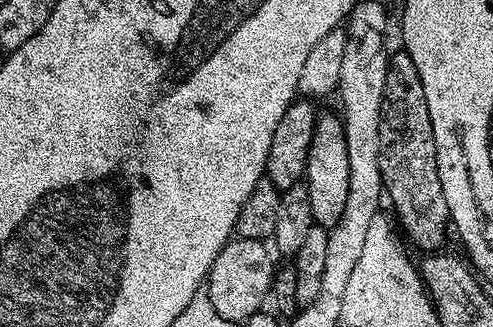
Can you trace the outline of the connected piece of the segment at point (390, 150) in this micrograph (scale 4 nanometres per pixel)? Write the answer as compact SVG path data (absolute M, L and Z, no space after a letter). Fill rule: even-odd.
M405 50L389 57L386 85L383 90L382 117L380 118L380 152L379 168L382 175L382 187L385 195L390 196L390 204L398 215L397 223L402 223L401 231L410 235L410 240L426 254L434 254L446 240L446 228L451 227L448 202L444 202L444 186L440 186L440 174L436 166L436 142L432 134L432 118L428 114L428 102L424 98L424 86L420 82L420 74L416 70L416 62L412 62Z

